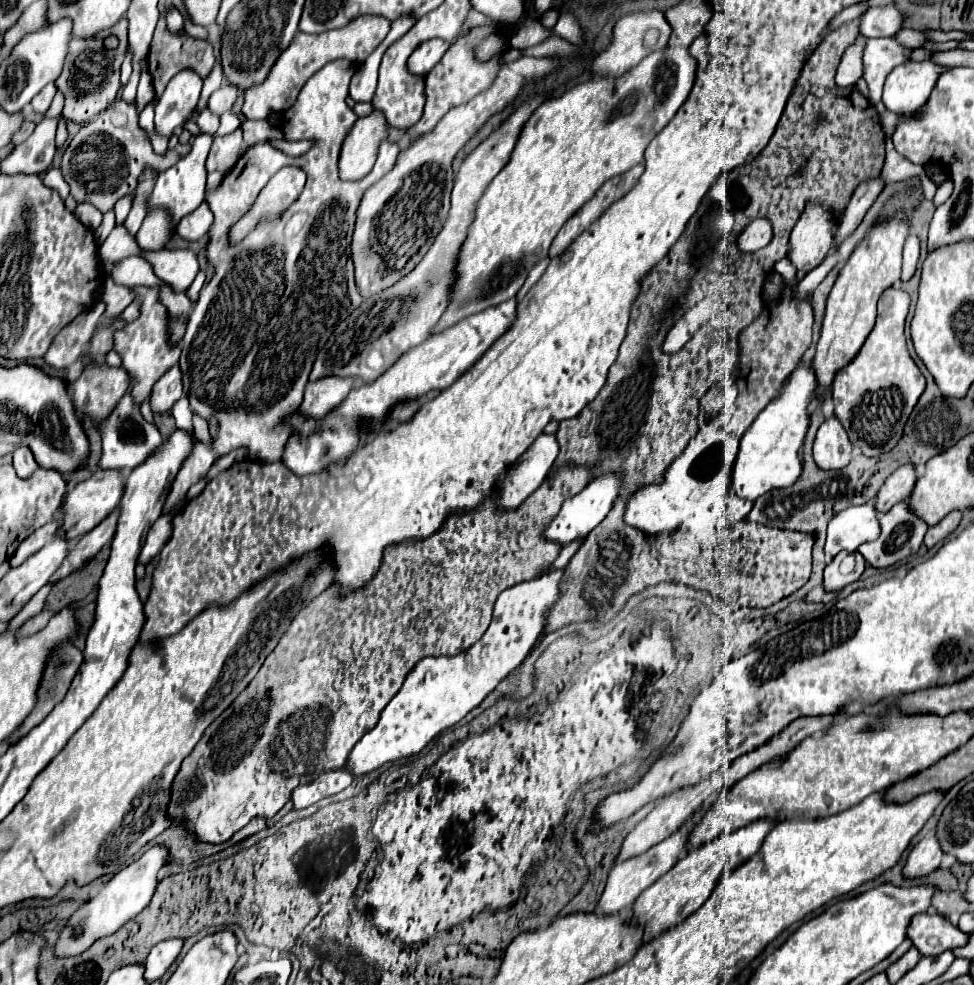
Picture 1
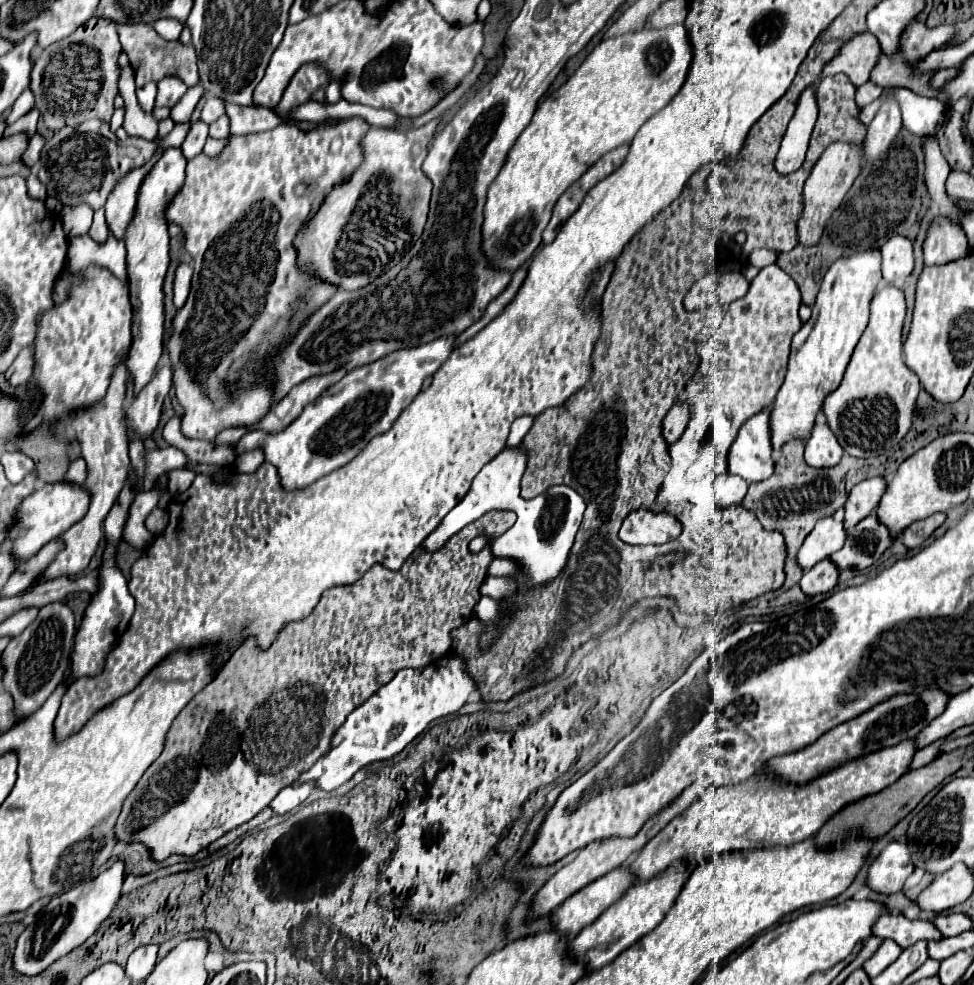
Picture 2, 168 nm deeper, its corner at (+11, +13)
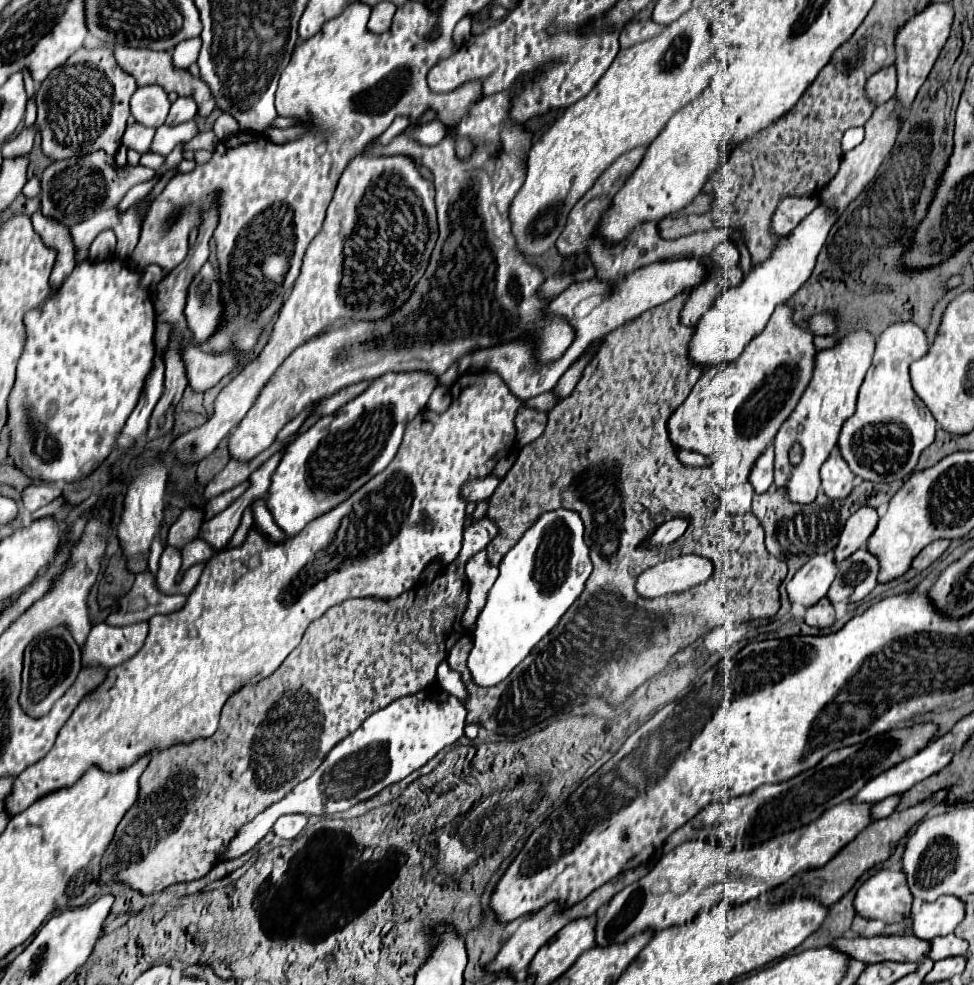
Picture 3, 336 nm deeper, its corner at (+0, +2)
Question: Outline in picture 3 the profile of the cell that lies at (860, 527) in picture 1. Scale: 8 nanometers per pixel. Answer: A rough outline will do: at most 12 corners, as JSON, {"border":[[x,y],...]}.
{"border":[[831,554],[809,560],[787,584],[791,606],[815,606],[837,572]]}

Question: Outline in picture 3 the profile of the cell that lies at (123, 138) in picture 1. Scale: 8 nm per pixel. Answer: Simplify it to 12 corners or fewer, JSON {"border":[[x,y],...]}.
{"border":[[101,152],[51,162],[41,212],[65,226],[115,208],[151,180]]}

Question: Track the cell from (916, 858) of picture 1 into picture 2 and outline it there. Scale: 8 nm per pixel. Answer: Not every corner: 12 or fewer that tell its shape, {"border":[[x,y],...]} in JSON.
{"border":[[892,841],[870,865],[868,885],[896,893],[914,871],[908,843]]}

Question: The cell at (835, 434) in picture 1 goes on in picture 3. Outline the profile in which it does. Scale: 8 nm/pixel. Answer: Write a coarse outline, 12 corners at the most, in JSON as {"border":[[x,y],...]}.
{"border":[[839,454],[821,466],[821,488],[831,500],[853,490],[855,474]]}

